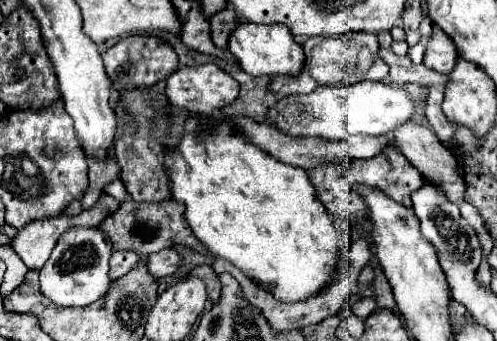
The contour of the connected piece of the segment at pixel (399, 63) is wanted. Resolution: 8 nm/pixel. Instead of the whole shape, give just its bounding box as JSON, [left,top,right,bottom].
[378,48,446,88]

